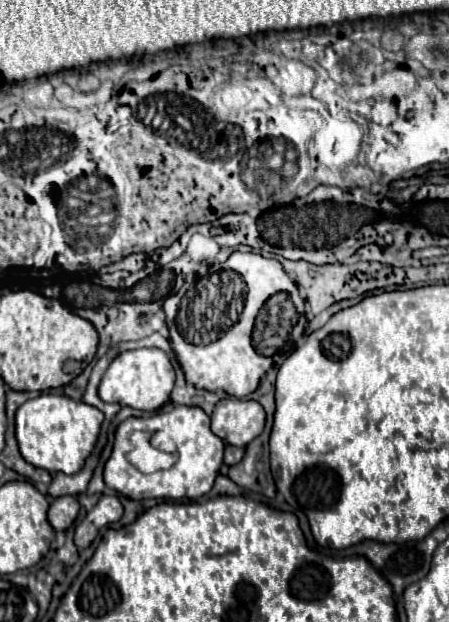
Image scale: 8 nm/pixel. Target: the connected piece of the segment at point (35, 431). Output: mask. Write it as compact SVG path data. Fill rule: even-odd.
M40 395L22 403L16 411L16 439L22 457L34 467L46 471L76 473L84 467L84 461L92 453L104 413L84 401L74 401L66 395Z

